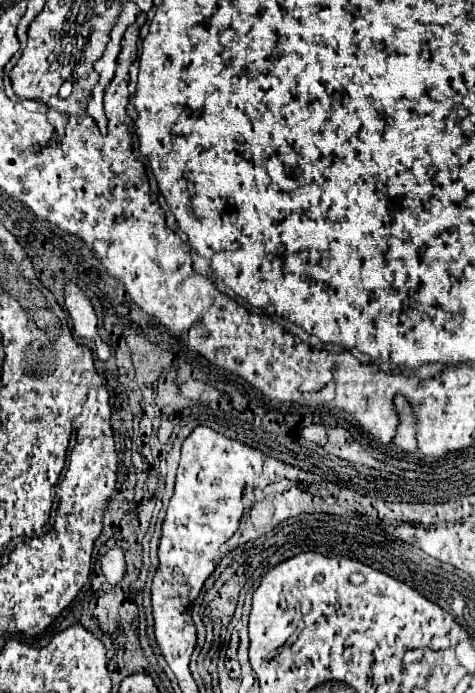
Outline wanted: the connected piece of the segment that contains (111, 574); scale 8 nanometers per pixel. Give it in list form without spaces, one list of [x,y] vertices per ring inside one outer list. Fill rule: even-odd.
[[[111,548],[111,550],[103,556],[101,566],[103,566],[105,578],[107,578],[113,586],[115,586],[117,582],[121,582],[123,572],[125,572],[125,560],[123,560],[121,548]]]

